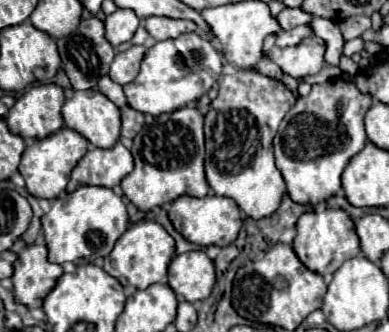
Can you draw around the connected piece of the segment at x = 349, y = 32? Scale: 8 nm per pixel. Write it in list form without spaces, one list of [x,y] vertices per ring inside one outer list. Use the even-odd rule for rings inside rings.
[[[350,16],[346,20],[340,20],[340,30],[342,30],[342,36],[344,40],[352,40],[356,36],[360,36],[362,32],[366,32],[372,24],[370,24],[370,18],[368,16]]]

